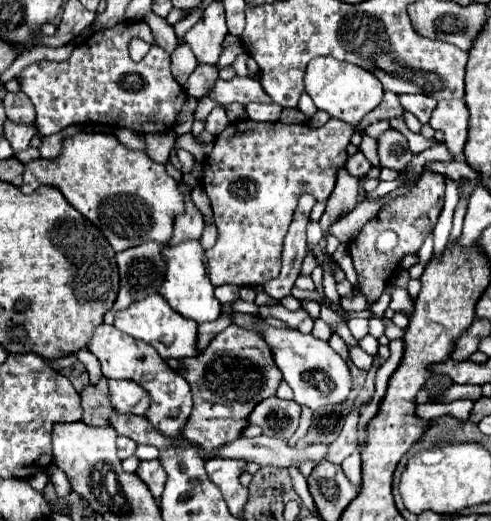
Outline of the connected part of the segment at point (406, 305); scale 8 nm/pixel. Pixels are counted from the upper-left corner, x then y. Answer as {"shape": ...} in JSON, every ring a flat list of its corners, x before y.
{"shape":[[388,284,385,290,388,291,391,296,390,308,392,308,394,312,404,312,404,314,408,314,408,316,414,314,414,299,410,296,407,289]]}

